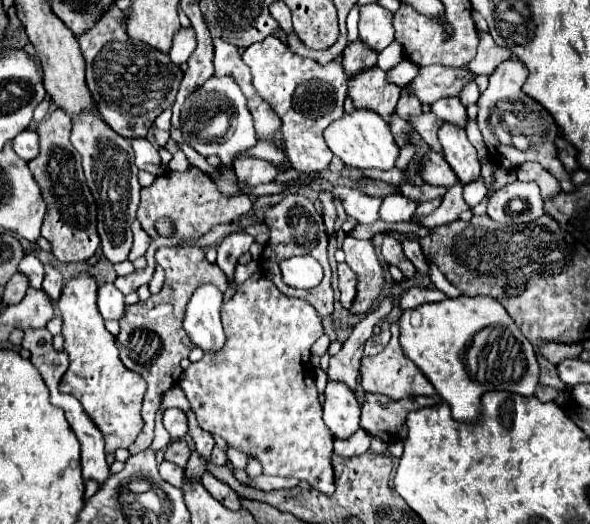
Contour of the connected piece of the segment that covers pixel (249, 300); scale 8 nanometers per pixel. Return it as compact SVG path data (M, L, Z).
M253 274L239 286L235 296L223 304L221 320L227 334L225 348L219 354L205 354L199 362L193 362L179 380L199 426L225 438L239 452L257 456L263 474L291 476L305 480L311 488L327 496L333 494L333 434L321 418L321 402L317 398L309 352L313 342L323 336L321 318L315 314L315 308L299 298L285 296L271 280L263 278L263 274Z

